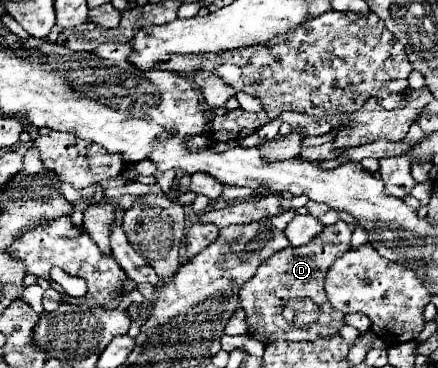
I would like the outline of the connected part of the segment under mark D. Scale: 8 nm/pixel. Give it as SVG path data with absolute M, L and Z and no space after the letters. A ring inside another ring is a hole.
M336 222L332 226L326 226L320 236L316 236L310 244L298 246L298 248L284 248L278 254L270 256L260 264L256 274L240 288L240 306L246 312L246 324L252 336L260 334L264 342L274 340L316 340L322 336L338 334L338 330L344 324L344 314L332 310L326 294L324 294L324 278L328 268L336 258L340 258L346 250L350 250L350 238L352 230L346 222ZM290 298L310 298L320 306L320 318L306 328L294 328L288 322L284 322L282 308L284 302L290 302Z

